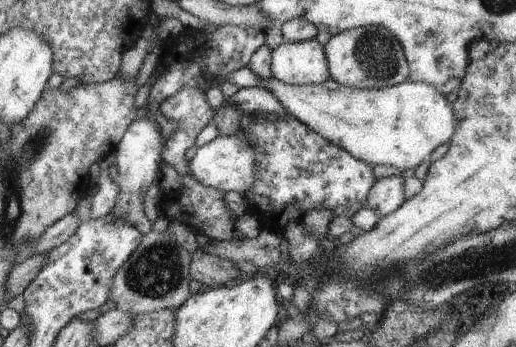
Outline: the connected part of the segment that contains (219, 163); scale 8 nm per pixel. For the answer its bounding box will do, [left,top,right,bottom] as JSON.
[189,134,255,195]

